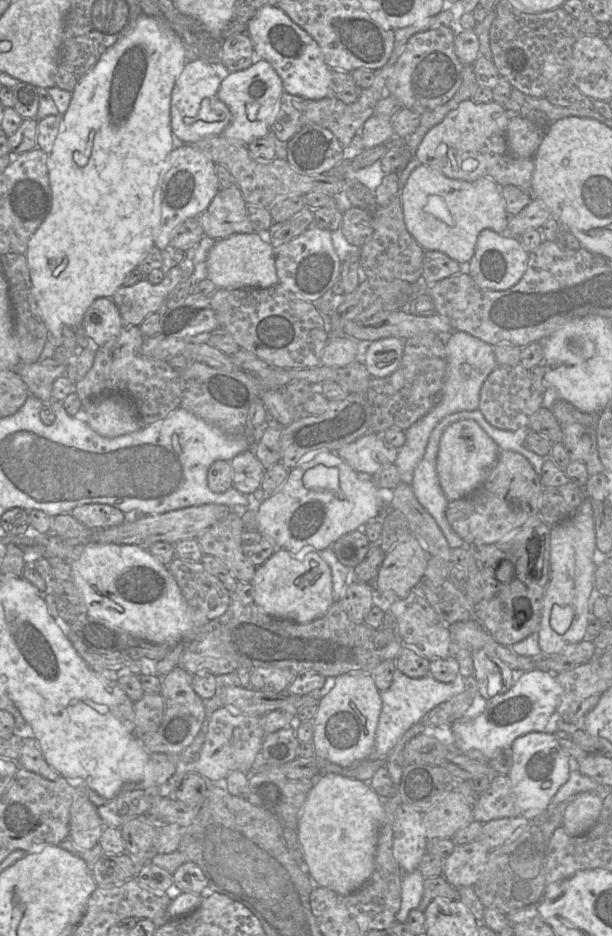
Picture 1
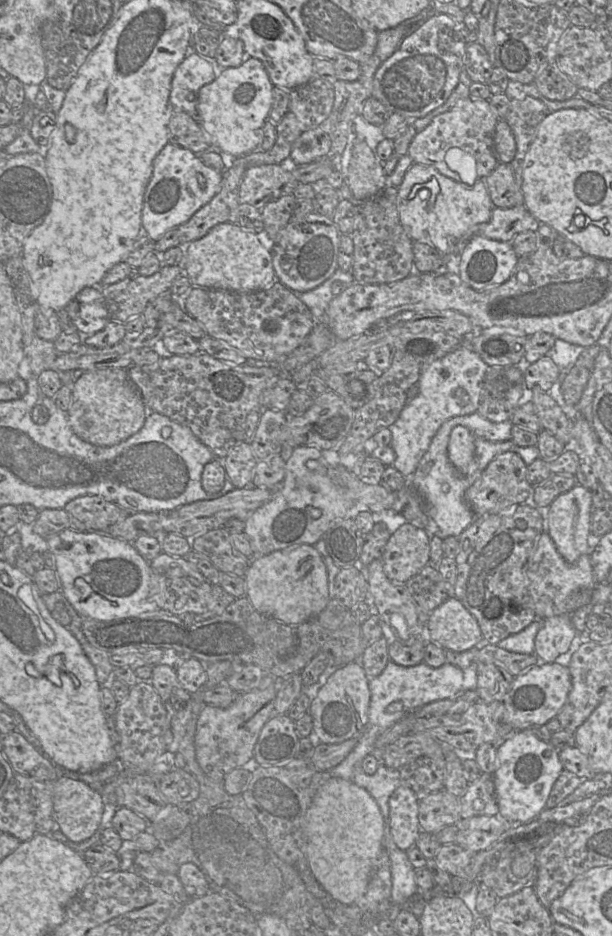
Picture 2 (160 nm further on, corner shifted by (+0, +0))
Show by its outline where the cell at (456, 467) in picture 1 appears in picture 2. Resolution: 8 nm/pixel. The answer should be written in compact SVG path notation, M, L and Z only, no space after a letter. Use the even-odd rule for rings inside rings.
M455 426L449 437L448 458L458 473L466 475L475 459L475 437L466 427Z

